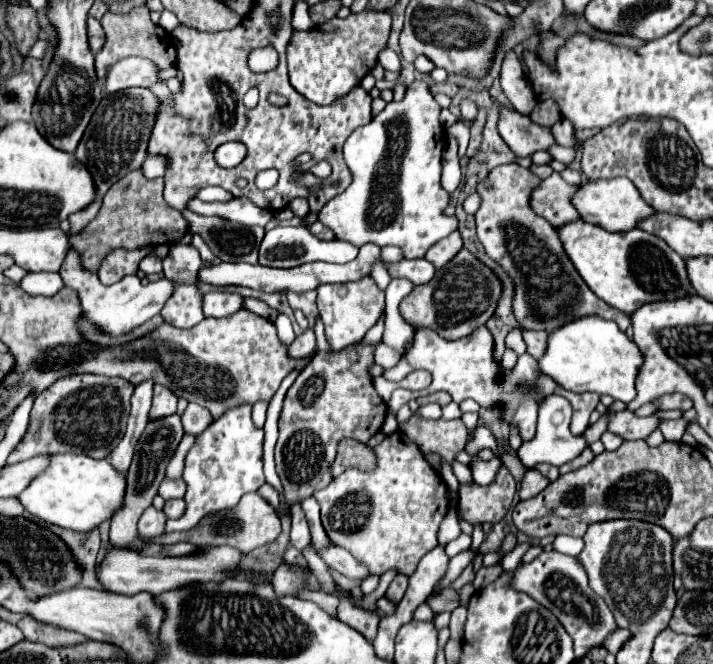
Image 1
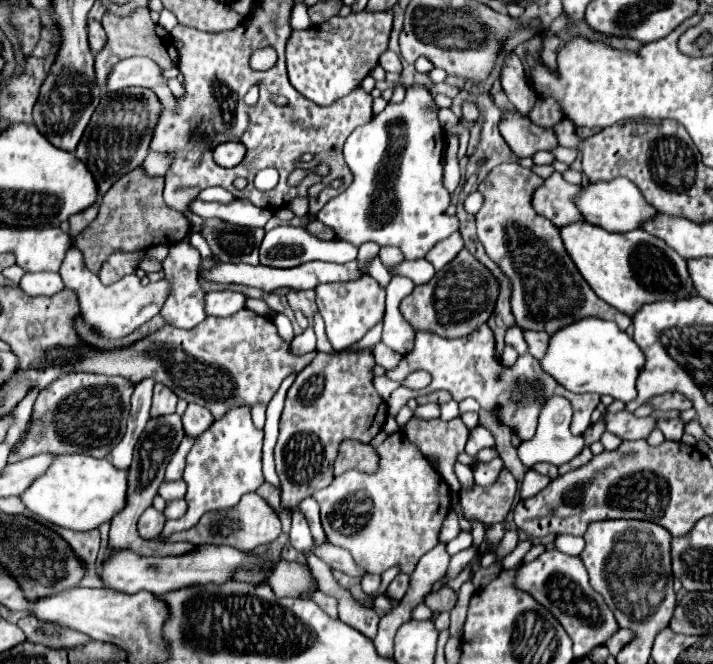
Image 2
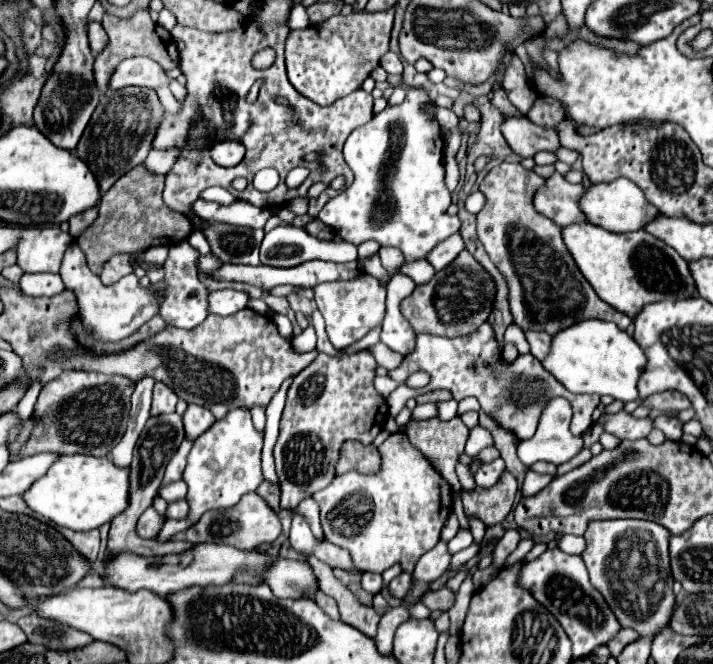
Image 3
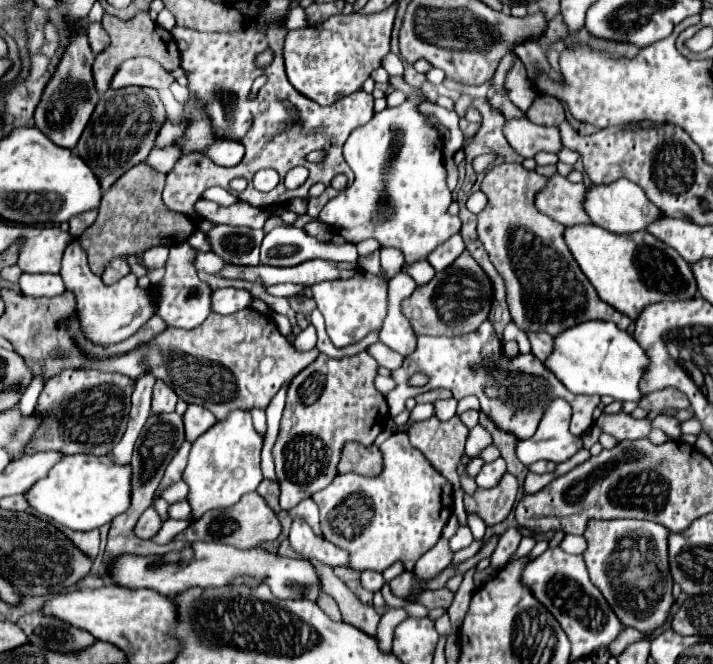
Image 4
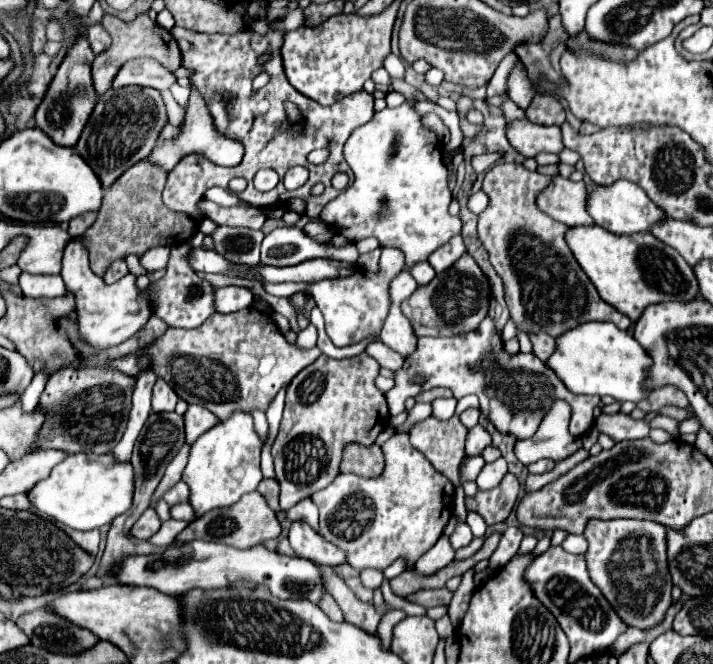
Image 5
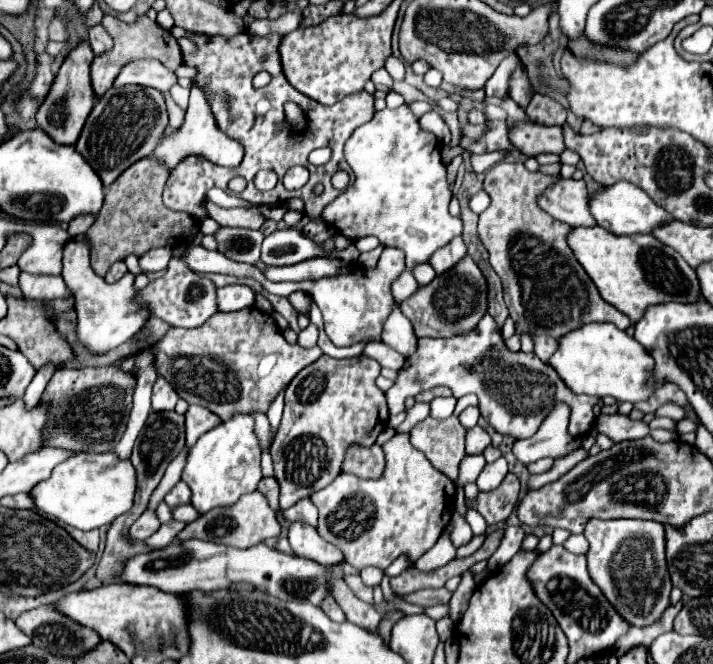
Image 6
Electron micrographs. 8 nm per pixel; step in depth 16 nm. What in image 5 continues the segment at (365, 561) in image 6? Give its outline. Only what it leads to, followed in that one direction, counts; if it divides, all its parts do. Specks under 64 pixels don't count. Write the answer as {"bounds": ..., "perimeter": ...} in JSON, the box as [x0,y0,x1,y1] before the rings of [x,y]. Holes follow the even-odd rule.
{"bounds":[312,432,454,572],"perimeter":[[[396,432],[390,440],[382,444],[382,452],[386,466],[380,478],[338,474],[338,478],[330,486],[312,494],[312,502],[320,510],[320,536],[338,546],[340,550],[344,550],[348,564],[358,572],[364,568],[386,570],[396,558],[406,558],[408,568],[412,568],[416,560],[438,542],[454,510],[454,484],[446,480],[444,474],[432,468],[428,458],[410,444],[408,434]]]}

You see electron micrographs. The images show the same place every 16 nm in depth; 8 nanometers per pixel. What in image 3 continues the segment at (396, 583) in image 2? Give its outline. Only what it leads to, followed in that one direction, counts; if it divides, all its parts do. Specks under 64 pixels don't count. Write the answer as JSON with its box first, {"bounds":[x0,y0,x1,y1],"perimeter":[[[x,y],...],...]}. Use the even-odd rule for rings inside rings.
{"bounds":[388,572,414,598],"perimeter":[[[402,572],[400,576],[396,576],[388,586],[390,586],[390,592],[392,592],[392,596],[396,596],[396,598],[404,598],[408,592],[410,592],[410,588],[412,588],[412,584],[414,584],[414,578],[412,578],[412,574],[408,574],[408,572]]]}

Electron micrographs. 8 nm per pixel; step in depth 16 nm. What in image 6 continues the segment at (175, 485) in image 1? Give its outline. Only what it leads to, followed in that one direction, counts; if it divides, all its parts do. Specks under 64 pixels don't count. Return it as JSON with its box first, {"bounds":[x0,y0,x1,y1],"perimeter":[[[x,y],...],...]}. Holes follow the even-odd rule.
{"bounds":[164,480,192,510],"perimeter":[[[182,480],[166,494],[166,498],[164,498],[164,502],[174,510],[174,508],[178,508],[178,506],[182,506],[182,504],[190,504],[190,500],[192,500],[192,492],[190,492],[190,488],[188,488],[188,484],[184,484]]]}

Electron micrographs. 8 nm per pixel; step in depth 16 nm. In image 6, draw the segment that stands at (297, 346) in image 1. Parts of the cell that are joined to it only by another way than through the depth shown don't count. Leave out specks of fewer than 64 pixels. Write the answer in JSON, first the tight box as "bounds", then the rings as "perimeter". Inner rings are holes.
{"bounds":[298,324,318,348],"perimeter":[[[310,324],[306,330],[302,330],[298,334],[298,344],[304,346],[304,348],[316,346],[316,342],[318,342],[318,326],[316,324]]]}

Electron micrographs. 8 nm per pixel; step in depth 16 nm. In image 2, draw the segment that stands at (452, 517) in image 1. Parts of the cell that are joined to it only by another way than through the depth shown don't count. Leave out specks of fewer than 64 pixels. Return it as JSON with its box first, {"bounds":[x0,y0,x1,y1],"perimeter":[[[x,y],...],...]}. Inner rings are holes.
{"bounds":[440,509,461,542],"perimeter":[[[453,509],[450,510],[450,514],[446,516],[444,524],[442,524],[442,530],[440,530],[440,540],[442,542],[450,542],[458,532],[461,531],[458,518]]]}

